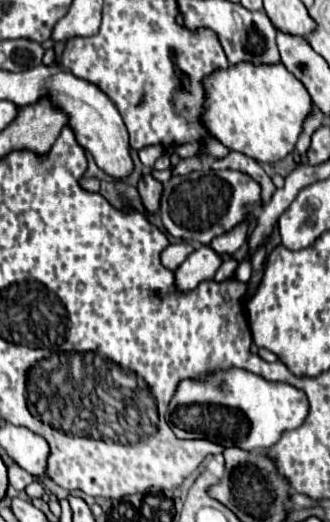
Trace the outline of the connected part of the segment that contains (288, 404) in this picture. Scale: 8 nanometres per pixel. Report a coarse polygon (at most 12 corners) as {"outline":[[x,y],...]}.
{"outline":[[244,369],[182,381],[180,439],[266,451],[304,423],[288,383]]}

